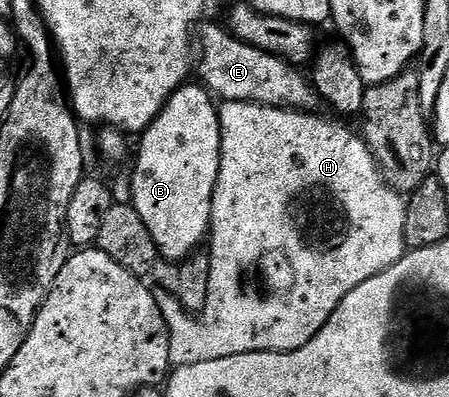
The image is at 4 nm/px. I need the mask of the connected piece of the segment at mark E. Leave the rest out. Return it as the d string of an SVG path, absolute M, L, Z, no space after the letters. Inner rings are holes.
M203 21L196 27L196 75L199 75L201 86L210 92L211 96L228 103L258 103L261 107L285 107L287 111L304 111L314 113L319 110L320 100L315 92L314 84L309 78L302 76L299 68L275 55L264 53L247 43L241 43L236 36L231 35L225 26Z

